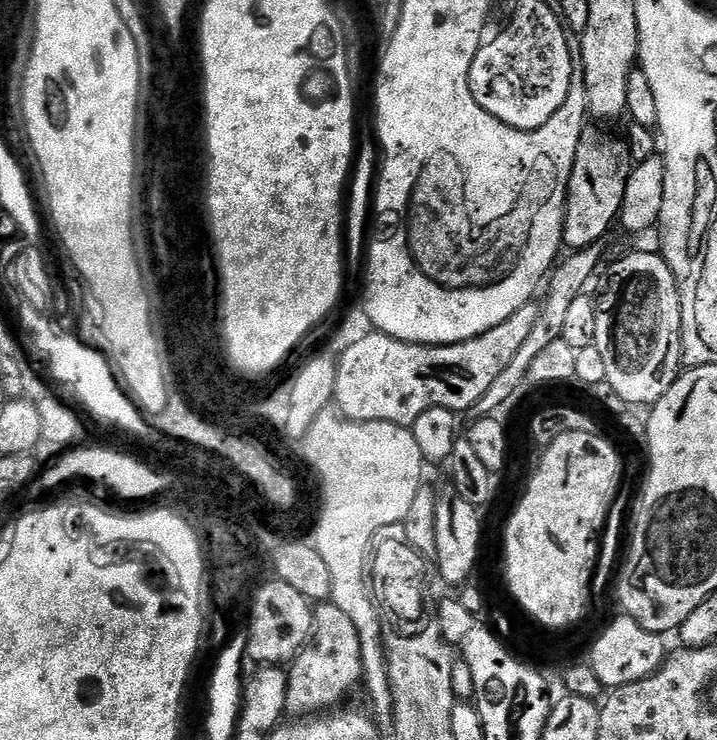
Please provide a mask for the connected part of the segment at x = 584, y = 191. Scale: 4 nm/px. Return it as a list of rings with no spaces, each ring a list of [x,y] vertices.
[[[596,124],[585,125],[575,152],[574,166],[571,168],[563,224],[563,245],[573,251],[588,247],[609,233],[611,224],[619,217],[626,182],[632,169],[631,149],[627,143],[606,134],[598,127],[600,126]]]

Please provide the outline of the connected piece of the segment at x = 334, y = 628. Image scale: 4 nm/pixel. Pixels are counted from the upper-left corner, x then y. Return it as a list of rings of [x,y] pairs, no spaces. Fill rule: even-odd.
[[[331,602],[315,605],[308,643],[300,649],[296,659],[291,661],[287,674],[286,713],[292,718],[303,718],[335,709],[343,696],[361,687],[364,676],[357,634],[347,618],[339,612],[338,606]]]

